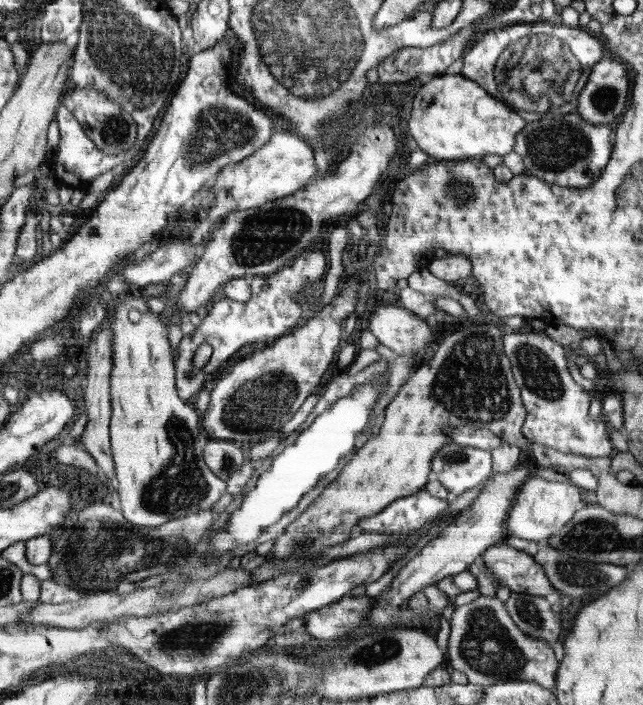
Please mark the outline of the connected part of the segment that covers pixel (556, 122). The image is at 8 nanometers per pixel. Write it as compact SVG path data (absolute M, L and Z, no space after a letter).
M574 113L558 114L530 122L517 135L514 150L522 156L527 173L566 188L588 187L596 182L613 154L612 128L589 124Z

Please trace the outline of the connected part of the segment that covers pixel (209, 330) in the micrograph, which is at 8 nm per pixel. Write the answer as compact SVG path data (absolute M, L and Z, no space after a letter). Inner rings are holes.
M314 248L314 252L304 252L294 262L291 262L290 266L284 266L272 275L264 275L263 280L260 275L250 278L251 298L247 302L236 302L224 297L214 302L194 333L190 336L184 335L174 351L174 358L177 362L177 392L182 399L187 401L196 397L197 393L202 390L202 382L206 380L206 376L216 372L242 346L258 344L258 342L265 342L269 346L274 340L294 332L302 316L302 309L298 307L300 302L296 298L308 284L318 282L324 276L326 268L328 268L326 254ZM262 284L266 286L266 291L262 291ZM203 343L210 344L213 352L202 368L196 368L193 358L196 349Z

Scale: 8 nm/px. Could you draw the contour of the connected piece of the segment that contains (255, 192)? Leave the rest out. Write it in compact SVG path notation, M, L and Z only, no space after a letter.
M277 129L274 136L270 138L270 142L265 146L262 146L257 153L244 159L243 162L227 165L220 173L217 174L214 178L215 180L212 181L213 184L210 186L210 192L212 192L212 196L214 196L212 206L215 205L215 199L216 196L218 196L218 192L222 192L222 190L224 190L224 192L228 192L228 194L232 196L232 200L234 200L233 213L242 212L242 210L248 210L251 208L258 208L258 206L262 206L262 204L275 201L292 193L298 192L298 190L304 187L302 186L302 184L304 184L304 180L306 180L306 185L308 185L308 180L312 181L312 179L316 179L312 178L314 174L316 174L316 160L314 160L312 150L308 148L308 144L304 146L304 140L300 140L300 136L295 134L292 130L283 131Z

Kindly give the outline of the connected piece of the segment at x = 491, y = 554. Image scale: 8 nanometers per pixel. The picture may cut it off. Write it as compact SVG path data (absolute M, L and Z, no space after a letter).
M500 542L482 554L482 565L498 584L506 584L511 592L560 599L561 592L554 589L544 567L525 551L515 550Z

